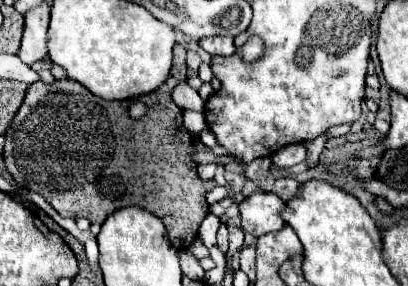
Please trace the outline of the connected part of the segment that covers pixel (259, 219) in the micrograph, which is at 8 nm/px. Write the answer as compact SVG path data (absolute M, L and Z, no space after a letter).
M253 192L239 204L241 228L253 236L277 232L283 228L283 200L273 192Z

